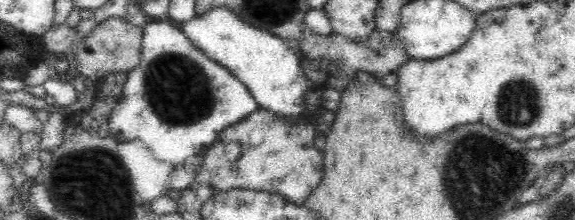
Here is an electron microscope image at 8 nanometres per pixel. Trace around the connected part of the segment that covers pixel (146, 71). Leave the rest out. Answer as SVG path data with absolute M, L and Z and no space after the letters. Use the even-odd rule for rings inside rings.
M151 22L144 26L140 63L128 71L119 102L109 117L109 128L117 142L139 138L143 146L161 162L171 164L173 180L169 189L182 191L196 177L205 152L225 128L245 120L259 108L247 87L226 68L211 60L185 36L183 31L166 22Z

